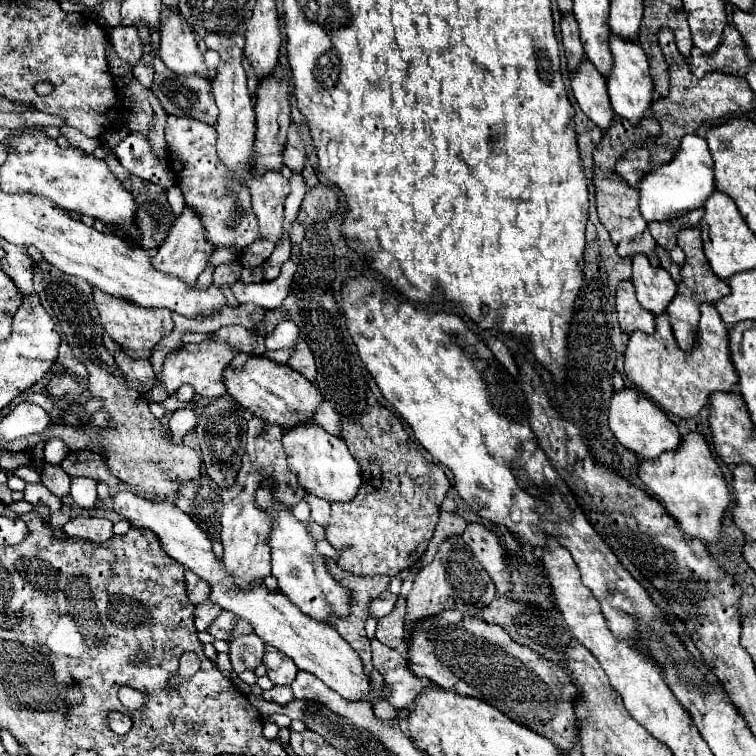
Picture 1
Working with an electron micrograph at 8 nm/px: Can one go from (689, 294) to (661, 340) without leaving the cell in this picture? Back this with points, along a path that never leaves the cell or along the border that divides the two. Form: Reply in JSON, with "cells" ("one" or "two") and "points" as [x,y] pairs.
{"cells":"two","points":[[670,323],[680,349],[684,353],[691,353],[696,342],[698,323],[701,317],[700,305],[702,303],[709,303],[716,306]]}

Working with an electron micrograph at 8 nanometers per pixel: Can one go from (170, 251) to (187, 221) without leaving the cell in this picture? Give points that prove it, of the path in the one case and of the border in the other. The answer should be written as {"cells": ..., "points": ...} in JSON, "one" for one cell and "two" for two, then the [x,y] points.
{"cells":"one","points":[[177,234]]}

